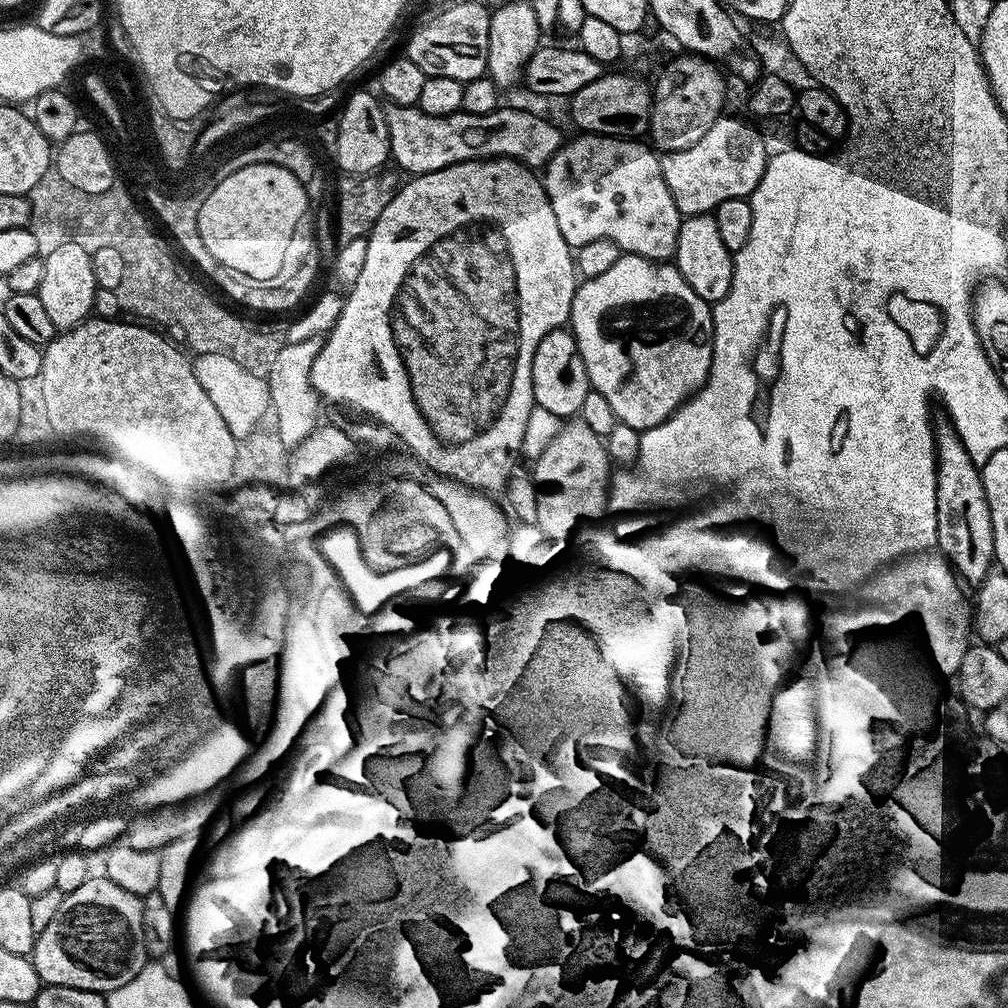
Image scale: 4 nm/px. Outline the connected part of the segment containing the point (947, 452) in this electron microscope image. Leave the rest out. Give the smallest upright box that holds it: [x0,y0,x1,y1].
[935,424,994,588]

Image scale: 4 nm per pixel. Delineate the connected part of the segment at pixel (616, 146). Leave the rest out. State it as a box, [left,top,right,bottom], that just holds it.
[542,135,682,262]

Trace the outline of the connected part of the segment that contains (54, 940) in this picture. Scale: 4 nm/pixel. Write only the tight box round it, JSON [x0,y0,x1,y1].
[30,874,146,994]

